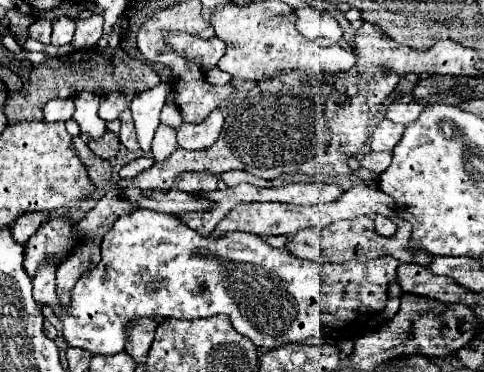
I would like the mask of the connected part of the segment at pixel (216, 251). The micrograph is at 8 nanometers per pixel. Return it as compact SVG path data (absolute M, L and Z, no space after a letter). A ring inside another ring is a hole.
M138 209L136 213L128 213L128 215L122 215L114 227L104 235L102 239L102 261L98 263L96 269L90 269L84 277L78 279L76 287L72 289L72 305L68 309L62 309L60 307L60 301L56 299L56 277L54 277L54 271L52 269L52 261L46 259L40 263L40 269L36 273L36 277L32 279L32 285L34 285L34 299L38 303L48 303L56 315L62 319L62 325L64 325L64 337L68 341L68 345L72 347L82 347L82 349L88 349L90 353L98 353L98 355L114 355L114 353L120 353L124 351L124 343L126 343L126 333L124 333L124 327L128 325L128 321L134 321L134 319L140 319L140 317L154 317L154 315L160 315L160 317L176 317L176 319L198 319L198 317L212 317L212 315L218 315L218 313L224 313L228 315L228 319L232 321L234 329L248 337L256 347L266 347L266 349L274 349L278 345L284 345L284 343L296 343L304 337L322 337L328 332L333 334L337 339L346 338L346 331L350 335L354 333L360 333L360 323L366 319L366 315L370 313L376 313L378 309L384 309L386 307L386 301L388 301L388 281L392 277L396 277L396 267L398 267L400 261L396 261L394 257L380 257L380 259L374 259L374 261L368 261L368 263L360 263L360 261L346 261L346 263L318 263L318 261L310 261L310 259L298 259L294 257L292 253L288 253L286 249L276 249L276 247L270 247L260 235L252 235L252 233L228 233L226 237L222 239L210 239L210 237L202 237L198 233L192 233L190 227L182 225L180 221L176 221L176 217L168 217L168 215L162 215L162 213L152 213L148 209Z

